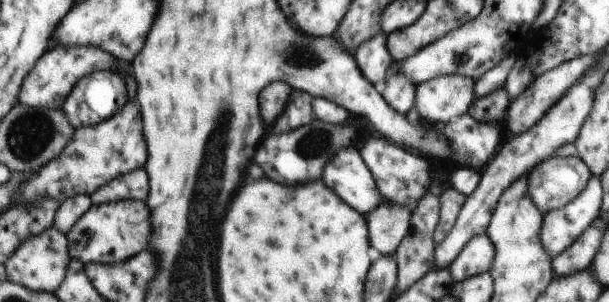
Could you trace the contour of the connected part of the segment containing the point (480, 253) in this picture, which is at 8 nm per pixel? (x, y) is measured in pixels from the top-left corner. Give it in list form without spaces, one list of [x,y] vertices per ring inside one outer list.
[[[486,232],[474,236],[449,266],[454,282],[464,281],[473,275],[489,273],[495,255],[494,244]]]

